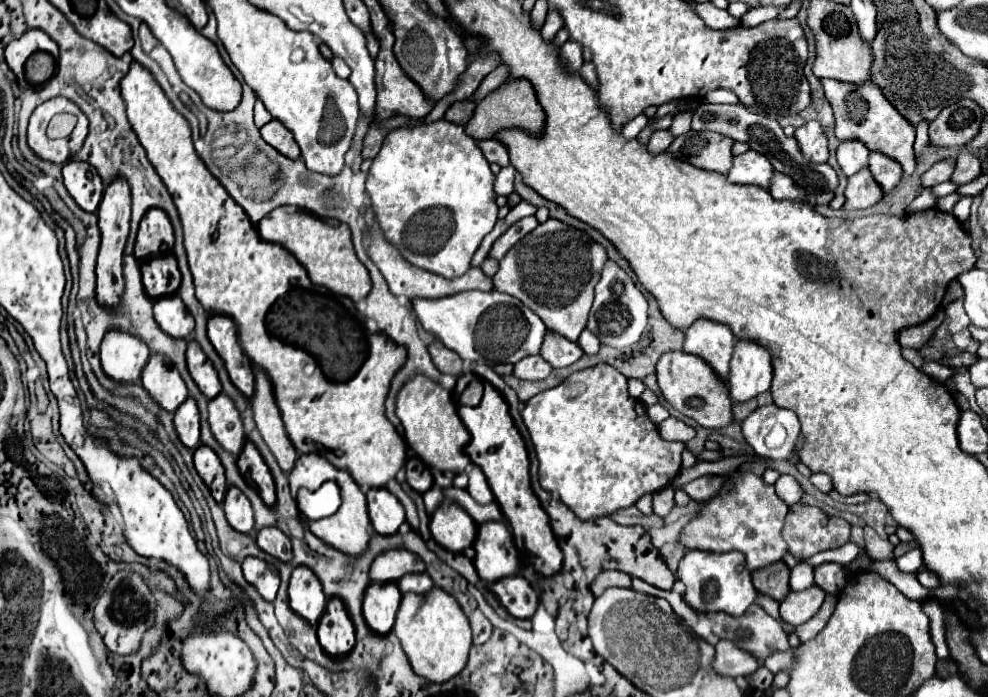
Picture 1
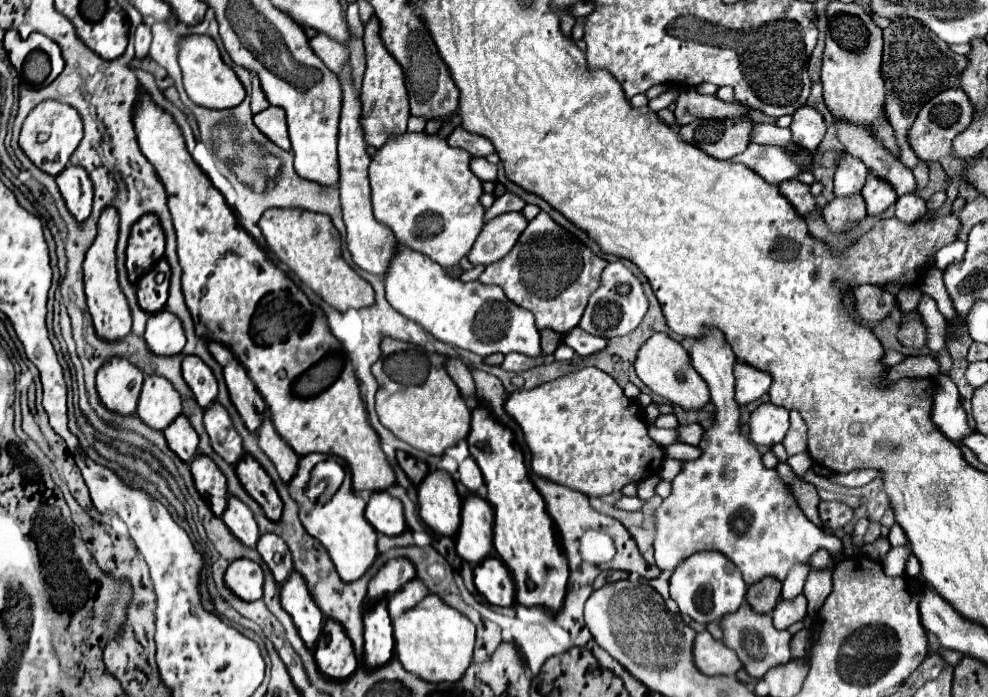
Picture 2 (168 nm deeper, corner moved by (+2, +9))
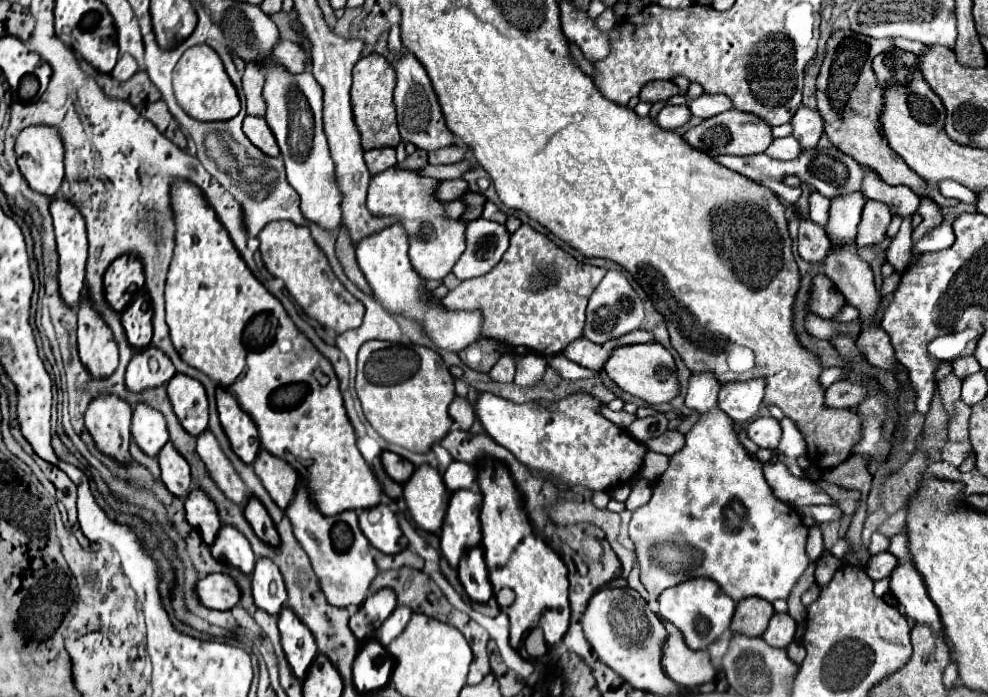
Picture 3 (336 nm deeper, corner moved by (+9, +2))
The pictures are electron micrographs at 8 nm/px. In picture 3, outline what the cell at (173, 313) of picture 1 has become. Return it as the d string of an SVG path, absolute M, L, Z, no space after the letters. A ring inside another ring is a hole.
M146 347L144 351L136 351L132 355L132 361L126 369L126 389L130 393L142 393L146 389L156 389L160 385L166 385L174 375L176 375L176 371L174 371L172 361L162 351L158 351L154 347Z

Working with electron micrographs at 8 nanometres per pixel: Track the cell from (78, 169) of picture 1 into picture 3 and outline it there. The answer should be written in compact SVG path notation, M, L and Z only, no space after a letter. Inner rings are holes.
M56 197L50 203L50 213L54 219L54 233L56 233L56 247L58 247L58 289L64 305L70 309L78 309L82 301L82 291L84 291L84 267L86 267L86 253L88 253L88 241L86 241L86 225L76 211L76 207L62 199Z

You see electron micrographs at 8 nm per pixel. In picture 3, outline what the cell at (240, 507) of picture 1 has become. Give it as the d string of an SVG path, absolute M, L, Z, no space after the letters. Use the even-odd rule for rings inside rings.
M224 525L214 541L214 545L210 547L212 557L216 561L222 561L226 565L232 565L236 569L240 569L244 575L252 575L256 559L254 553L250 549L248 539L244 539L244 535L240 535L240 531L236 531L234 527Z

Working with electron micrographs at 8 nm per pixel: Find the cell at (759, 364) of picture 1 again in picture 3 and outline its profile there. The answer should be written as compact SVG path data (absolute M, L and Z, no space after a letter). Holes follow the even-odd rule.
M752 379L744 383L722 385L718 395L718 407L736 423L746 423L756 417L764 399L764 381Z

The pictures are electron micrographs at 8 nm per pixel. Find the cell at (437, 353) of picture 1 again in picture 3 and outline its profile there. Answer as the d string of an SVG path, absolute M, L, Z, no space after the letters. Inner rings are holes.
M454 399L450 409L448 409L450 419L462 429L462 431L470 431L470 427L474 425L474 411L472 405L468 405L466 399Z

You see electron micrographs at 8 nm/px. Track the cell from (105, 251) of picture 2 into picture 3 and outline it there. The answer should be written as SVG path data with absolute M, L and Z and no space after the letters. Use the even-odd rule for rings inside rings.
M82 299L78 311L78 351L82 365L96 379L110 377L118 367L118 347L112 331L88 299Z

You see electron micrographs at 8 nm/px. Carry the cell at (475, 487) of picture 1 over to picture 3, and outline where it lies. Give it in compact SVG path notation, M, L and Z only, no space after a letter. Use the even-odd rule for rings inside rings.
M452 461L442 477L444 477L444 485L448 487L448 491L468 489L476 481L474 467L470 463L464 463L464 461Z

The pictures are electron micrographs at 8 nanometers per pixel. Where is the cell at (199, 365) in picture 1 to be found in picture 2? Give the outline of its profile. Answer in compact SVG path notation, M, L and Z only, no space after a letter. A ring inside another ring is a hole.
M185 356L183 358L183 378L193 390L201 408L207 408L217 398L217 380L213 372L199 360L199 356Z

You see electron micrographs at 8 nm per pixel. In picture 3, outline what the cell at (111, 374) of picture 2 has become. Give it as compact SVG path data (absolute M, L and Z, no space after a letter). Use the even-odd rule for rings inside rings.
M102 395L90 403L84 419L100 453L122 465L132 461L128 453L132 411L126 401L114 395Z

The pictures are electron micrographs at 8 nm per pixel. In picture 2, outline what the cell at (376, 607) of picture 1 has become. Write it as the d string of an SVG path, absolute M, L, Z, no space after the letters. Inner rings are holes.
M379 600L379 604L371 604L363 612L365 624L365 668L377 668L391 660L393 656L393 630L391 618L387 612L387 600Z

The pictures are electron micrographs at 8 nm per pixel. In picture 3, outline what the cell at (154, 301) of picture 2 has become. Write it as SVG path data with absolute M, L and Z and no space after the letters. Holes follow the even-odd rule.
M140 295L138 301L128 307L122 317L122 327L126 331L126 339L134 349L146 349L152 339L152 305L148 295Z

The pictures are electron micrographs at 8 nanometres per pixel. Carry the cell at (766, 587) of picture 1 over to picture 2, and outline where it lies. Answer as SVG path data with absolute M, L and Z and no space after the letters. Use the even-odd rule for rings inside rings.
M759 580L759 584L751 584L747 590L747 602L755 612L771 612L781 596L779 580Z

